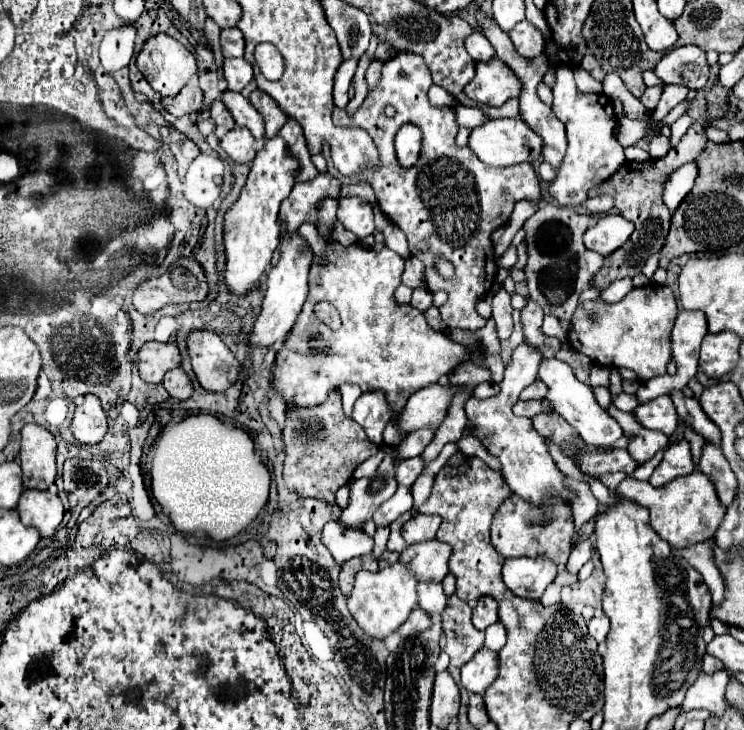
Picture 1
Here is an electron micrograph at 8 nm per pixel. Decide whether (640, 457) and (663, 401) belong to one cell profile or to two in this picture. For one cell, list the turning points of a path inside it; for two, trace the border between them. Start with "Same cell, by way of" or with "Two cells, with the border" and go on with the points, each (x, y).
Two cells, with the border (633, 412), (633, 415), (636, 415), (640, 424), (643, 424), (650, 430), (663, 432), (670, 438)

